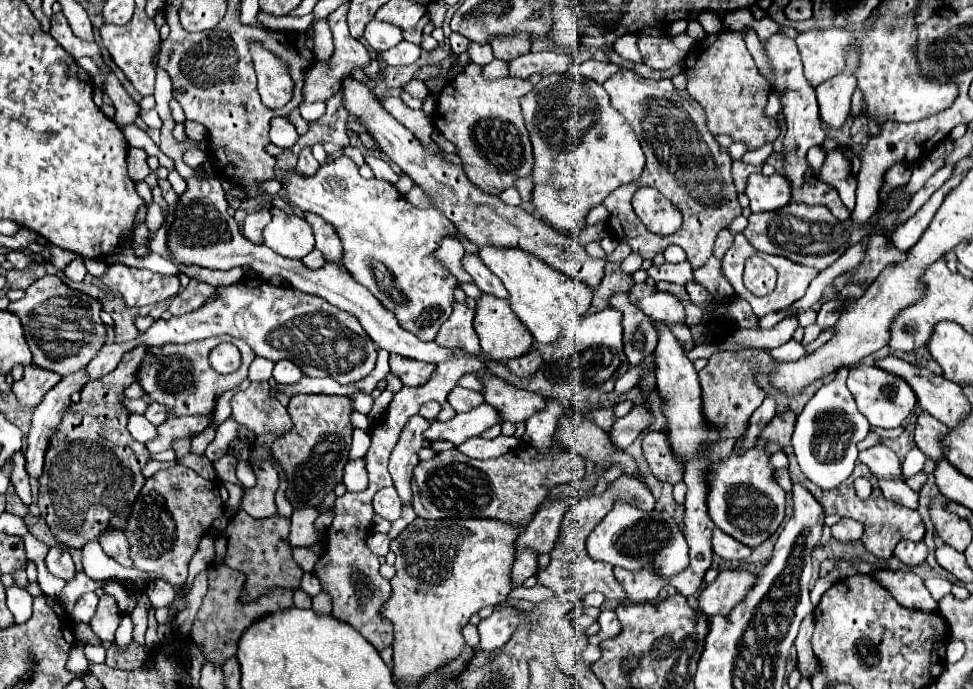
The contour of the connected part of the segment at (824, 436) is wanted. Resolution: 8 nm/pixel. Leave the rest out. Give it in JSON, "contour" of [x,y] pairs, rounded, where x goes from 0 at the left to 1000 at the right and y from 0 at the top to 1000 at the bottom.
{"contour":[[[862,536],[856,553],[846,559],[834,576],[834,582],[819,605],[819,617],[813,640],[823,684],[844,710],[858,710],[877,687],[883,660],[881,643],[891,634],[895,620],[893,611],[883,599],[879,582],[875,579],[868,550],[871,550],[871,536]]]}

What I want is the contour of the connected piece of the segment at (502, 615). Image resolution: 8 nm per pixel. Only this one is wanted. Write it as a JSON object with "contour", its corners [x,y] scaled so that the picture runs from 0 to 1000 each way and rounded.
{"contour":[[[527,881],[509,884],[505,896],[494,898],[494,904],[490,907],[494,930],[490,939],[486,939],[486,951],[515,942],[525,927],[525,919],[529,916],[529,901],[538,901],[538,898],[531,896]]]}

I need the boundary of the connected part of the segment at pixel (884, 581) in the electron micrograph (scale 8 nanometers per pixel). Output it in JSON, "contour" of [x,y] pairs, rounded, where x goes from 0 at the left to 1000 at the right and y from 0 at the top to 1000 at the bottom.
{"contour":[[[901,826],[895,835],[928,881],[947,884],[947,887],[963,887],[961,872],[957,861],[953,858],[953,852],[949,849],[949,840],[945,835],[936,829],[916,829],[916,826]]]}

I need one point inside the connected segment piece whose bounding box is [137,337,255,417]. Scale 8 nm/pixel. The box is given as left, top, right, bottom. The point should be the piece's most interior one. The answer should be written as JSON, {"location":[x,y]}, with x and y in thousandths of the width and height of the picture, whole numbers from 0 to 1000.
{"location":[185,546]}

